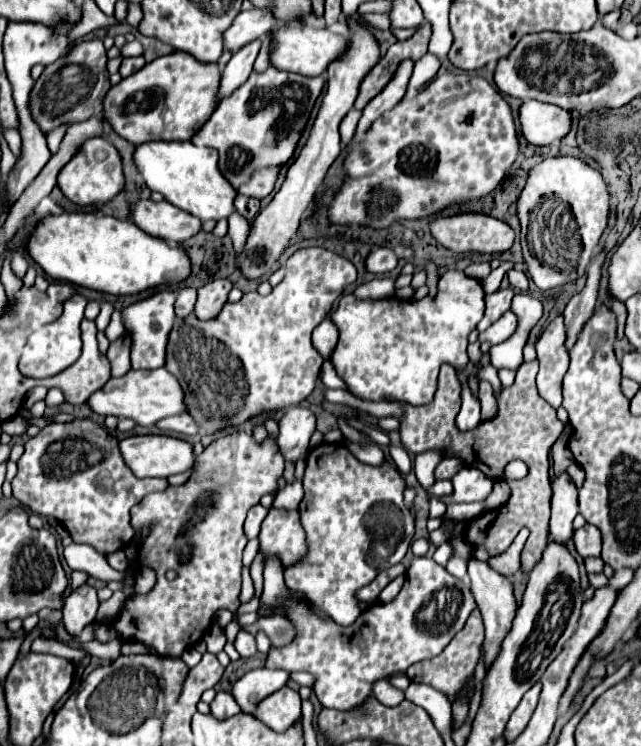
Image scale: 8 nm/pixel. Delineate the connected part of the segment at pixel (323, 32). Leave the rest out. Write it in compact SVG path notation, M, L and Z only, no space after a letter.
M303 23L303 25L285 25L275 31L271 31L271 51L269 51L269 63L281 71L293 71L299 75L321 75L329 61L339 57L347 47L347 41L343 35L331 33L327 27Z

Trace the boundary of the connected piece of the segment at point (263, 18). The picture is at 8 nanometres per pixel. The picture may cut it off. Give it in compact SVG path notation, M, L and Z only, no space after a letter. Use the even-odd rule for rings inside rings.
M261 9L243 11L233 19L231 27L223 31L223 49L229 53L235 53L247 43L269 33L269 29L273 27L275 27L275 21L273 17L269 17L269 13L261 13Z

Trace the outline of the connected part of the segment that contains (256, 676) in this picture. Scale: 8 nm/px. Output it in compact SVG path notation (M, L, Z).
M255 669L245 673L231 689L233 699L237 701L237 705L241 707L243 713L253 715L257 705L269 697L271 693L279 691L281 687L285 687L289 673L281 671L281 669Z

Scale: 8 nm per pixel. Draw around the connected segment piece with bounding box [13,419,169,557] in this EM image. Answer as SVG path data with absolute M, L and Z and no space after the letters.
M75 419L69 423L45 425L39 431L39 435L31 437L25 443L25 453L17 461L19 471L13 479L13 497L27 505L33 513L57 519L69 531L75 543L87 543L105 557L117 549L123 549L135 537L135 529L129 521L129 509L135 503L139 503L145 495L153 491L165 491L169 487L169 481L133 477L133 473L125 469L125 463L117 453L117 443L119 441L105 427L93 423L91 419Z

